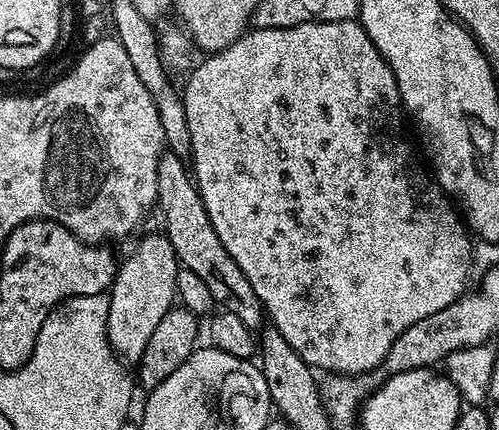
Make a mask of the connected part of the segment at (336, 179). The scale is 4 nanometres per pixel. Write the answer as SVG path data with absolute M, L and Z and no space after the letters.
M354 19L328 21L327 23L305 23L304 25L285 27L284 29L264 29L263 27L250 29L232 45L228 45L222 51L207 54L203 59L206 60L187 77L186 88L183 86L180 94L184 105L184 113L188 117L188 133L192 137L189 158L189 162L192 164L192 178L198 186L200 197L204 201L208 221L212 221L212 229L216 229L216 237L220 237L220 242L224 245L224 249L228 249L232 261L236 261L236 265L240 265L244 277L248 277L248 285L252 285L252 289L262 303L269 322L282 334L284 341L288 341L288 345L292 345L292 349L296 349L300 353L300 357L309 367L317 369L319 372L321 372L320 370L330 371L326 373L337 373L339 375L365 375L374 371L375 368L381 367L383 361L385 361L388 349L392 349L392 341L396 341L396 337L400 337L400 333L404 333L404 329L408 329L408 325L416 325L416 321L424 321L424 317L432 317L432 313L440 313L440 309L448 309L448 305L452 305L457 299L461 299L467 290L466 278L472 275L471 232L460 218L450 196L438 186L437 182L432 178L431 172L425 166L422 168L418 164L418 159L414 156L409 141L402 136L404 108L400 97L400 89L396 85L396 77L392 73L388 61L384 61L380 49L376 49L376 45L372 45L372 37L368 37L368 33L362 28L361 22Z

